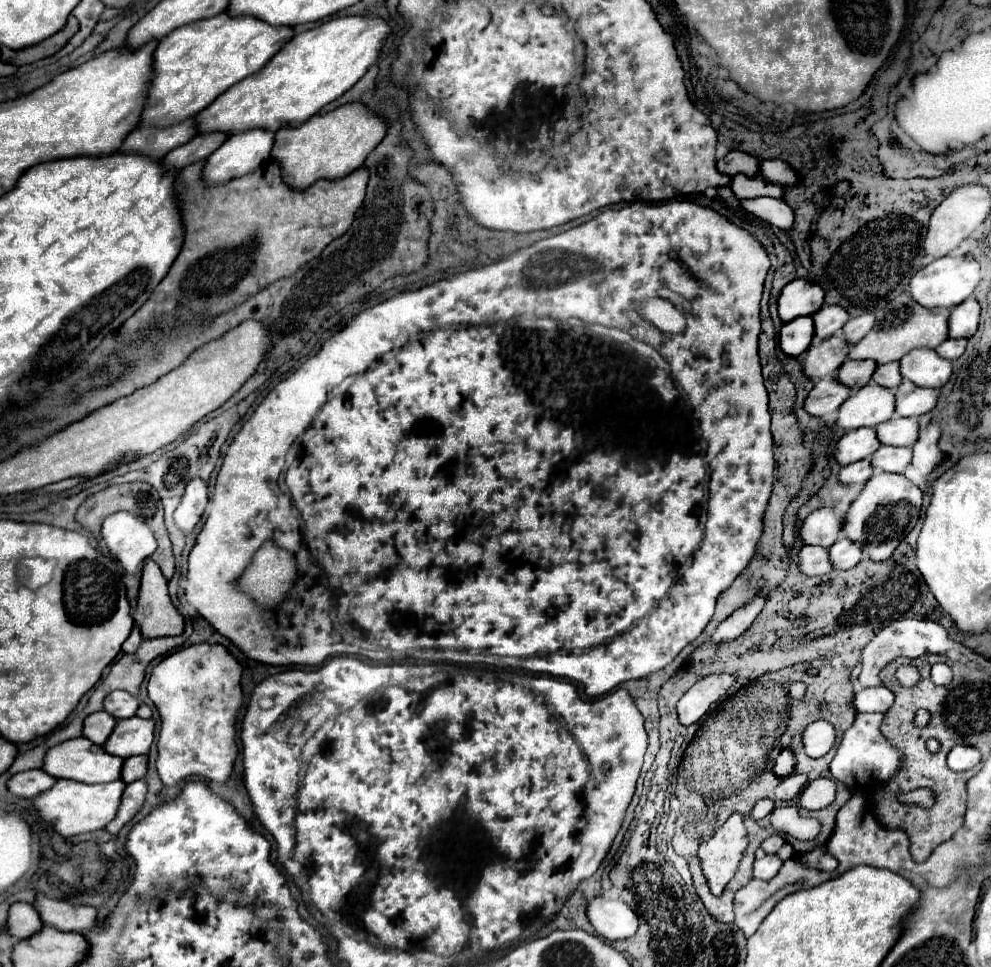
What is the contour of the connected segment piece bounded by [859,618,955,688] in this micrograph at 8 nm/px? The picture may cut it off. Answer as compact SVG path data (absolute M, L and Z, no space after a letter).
M905 618L897 620L885 630L881 630L865 648L863 648L863 670L859 676L859 682L864 688L880 685L882 682L879 678L879 672L885 664L891 660L905 656L905 658L917 658L923 654L945 654L947 650L955 648L953 640L949 640L947 630L933 622L933 620L915 620L915 618Z

